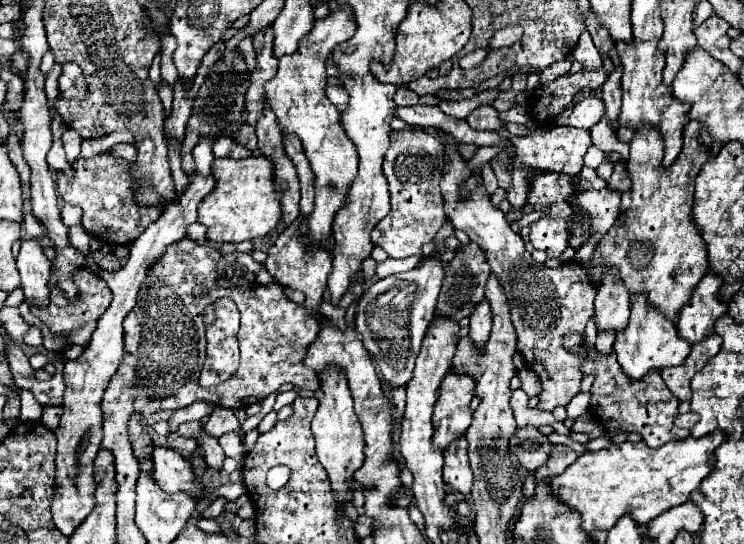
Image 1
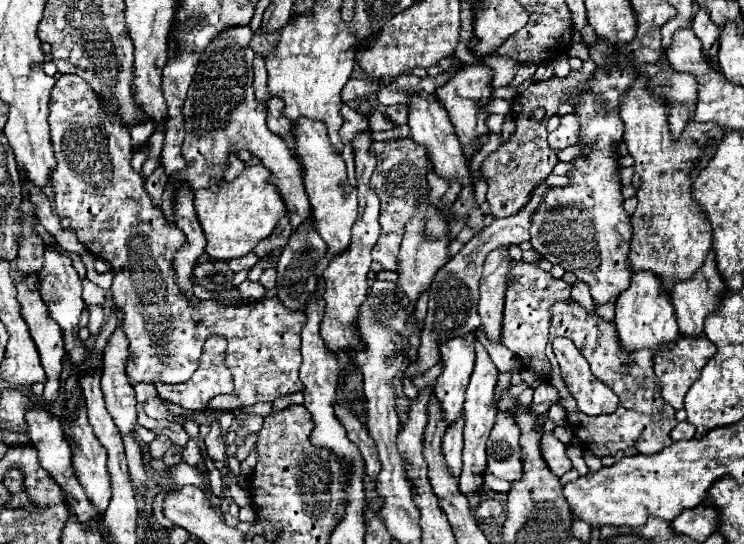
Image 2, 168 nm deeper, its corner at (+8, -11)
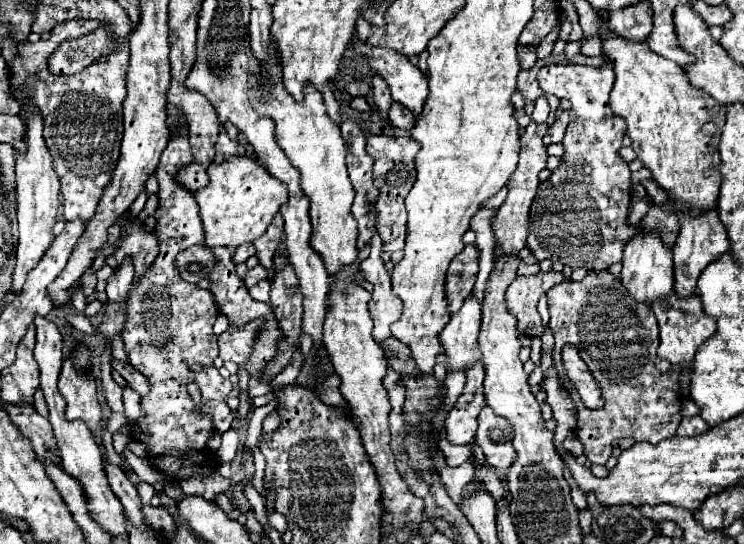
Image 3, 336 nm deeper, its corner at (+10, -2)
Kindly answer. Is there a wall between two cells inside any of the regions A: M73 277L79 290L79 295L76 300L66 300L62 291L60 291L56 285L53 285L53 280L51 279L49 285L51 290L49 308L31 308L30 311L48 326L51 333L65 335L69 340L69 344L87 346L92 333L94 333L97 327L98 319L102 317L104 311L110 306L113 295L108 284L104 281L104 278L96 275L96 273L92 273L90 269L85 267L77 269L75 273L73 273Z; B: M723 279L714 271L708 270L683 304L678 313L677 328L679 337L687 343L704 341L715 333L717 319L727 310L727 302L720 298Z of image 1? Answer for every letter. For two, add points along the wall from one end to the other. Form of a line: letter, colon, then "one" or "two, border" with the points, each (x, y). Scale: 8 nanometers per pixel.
A: one
B: one

